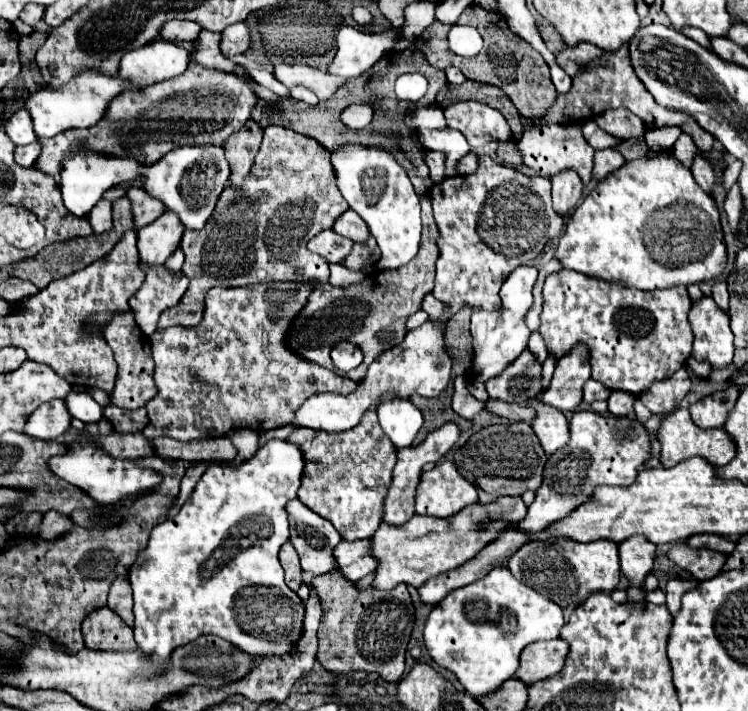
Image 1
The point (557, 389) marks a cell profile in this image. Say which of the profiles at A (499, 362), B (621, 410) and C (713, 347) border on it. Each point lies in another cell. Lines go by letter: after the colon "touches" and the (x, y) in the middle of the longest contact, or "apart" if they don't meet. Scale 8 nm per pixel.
A: apart
B: apart
C: apart

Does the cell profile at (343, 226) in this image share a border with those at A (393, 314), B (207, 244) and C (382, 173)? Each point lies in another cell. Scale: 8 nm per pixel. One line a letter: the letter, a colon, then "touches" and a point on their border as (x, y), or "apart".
A: apart
B: touches (339, 216)
C: touches (362, 219)

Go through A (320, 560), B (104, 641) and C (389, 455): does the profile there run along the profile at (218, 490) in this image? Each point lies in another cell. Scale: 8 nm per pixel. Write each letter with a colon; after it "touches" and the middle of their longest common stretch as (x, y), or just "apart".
A: touches (288, 516)
B: touches (134, 637)
C: touches (302, 471)

